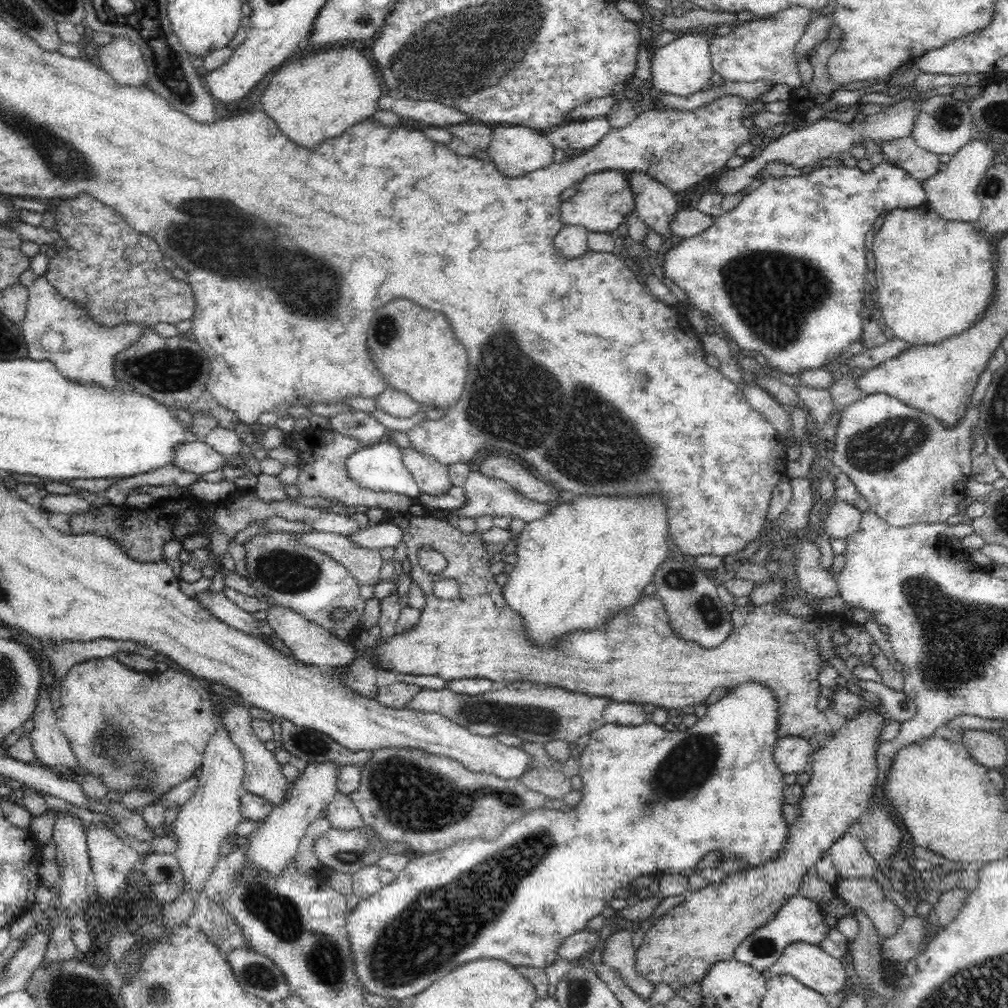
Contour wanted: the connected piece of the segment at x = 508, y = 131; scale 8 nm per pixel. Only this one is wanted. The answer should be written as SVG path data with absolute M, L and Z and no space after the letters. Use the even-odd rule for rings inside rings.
M503 125L493 130L487 155L504 176L518 177L554 163L554 150L543 132L523 126Z

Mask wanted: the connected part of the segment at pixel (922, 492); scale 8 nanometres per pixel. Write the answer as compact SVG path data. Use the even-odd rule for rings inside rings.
M876 393L864 395L860 400L854 401L854 404L847 406L841 413L835 433L835 446L833 451L833 463L844 473L848 479L856 485L856 489L861 496L868 502L869 509L877 514L881 520L884 520L888 525L893 525L895 528L910 528L916 524L938 524L938 522L947 521L953 517L960 508L960 503L967 498L967 484L971 479L971 456L970 456L970 428L976 426L980 417L980 410L983 407L983 401L974 405L972 409L965 411L965 415L957 422L954 427L943 426L934 416L924 414L916 408L912 408L904 404L901 400L888 396L884 393Z

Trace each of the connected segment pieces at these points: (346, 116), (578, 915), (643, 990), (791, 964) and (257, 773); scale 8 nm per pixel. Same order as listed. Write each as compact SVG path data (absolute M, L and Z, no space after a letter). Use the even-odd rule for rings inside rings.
M354 48L328 50L300 60L288 62L276 72L262 94L262 111L270 116L290 140L304 148L318 148L322 140L330 140L351 125L368 119L376 112L380 84L370 62Z
M754 681L735 686L720 702L708 706L708 714L699 718L689 729L679 728L675 732L668 732L662 726L651 722L630 726L605 723L600 728L594 729L579 761L579 776L584 782L582 798L569 812L540 807L526 813L526 816L519 817L493 841L470 838L458 841L441 851L420 854L416 860L412 858L412 862L408 862L408 866L405 866L389 885L383 885L367 899L352 901L345 927L349 936L355 973L363 990L387 1000L391 998L399 1002L408 1000L424 992L440 977L453 972L457 966L482 959L502 960L514 967L531 966L546 969L558 960L557 948L560 943L575 932L586 929L586 922L610 905L615 898L616 890L624 890L638 876L654 872L662 874L685 872L694 868L704 855L714 851L721 854L721 864L732 859L742 861L744 867L746 863L765 865L769 861L774 861L787 841L789 828L782 810L786 786L784 773L778 769L773 760L774 744L777 743L777 724L777 701L772 689Z
M627 928L620 931L606 931L605 934L606 938L603 940L602 948L600 948L602 950L603 964L614 968L620 979L642 1001L647 1001L654 987L652 983L637 974L631 930Z
M803 941L787 945L770 971L776 976L792 976L823 997L840 991L849 976L843 960L824 953L818 945Z
M234 699L232 703L224 710L224 727L229 733L230 739L237 745L242 753L245 765L245 773L242 779L243 789L250 791L260 799L267 800L271 806L277 807L286 798L288 793L288 781L280 771L281 765L275 759L272 751L264 747L263 742L256 736L251 729L251 720L249 706L239 699Z

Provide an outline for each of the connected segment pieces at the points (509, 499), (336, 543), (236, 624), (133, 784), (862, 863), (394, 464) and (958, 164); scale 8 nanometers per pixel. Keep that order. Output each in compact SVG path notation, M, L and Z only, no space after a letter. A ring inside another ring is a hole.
M478 469L470 471L468 480L466 480L466 484L463 486L463 494L466 498L466 503L460 509L452 510L452 516L448 516L440 510L433 510L430 512L430 516L441 522L445 522L445 524L452 522L452 520L460 521L461 519L472 519L476 521L484 516L520 519L524 523L530 524L531 521L540 520L540 518L544 518L550 513L550 507L546 503L538 503L526 499L502 480L494 480L493 478L489 480L482 473L478 473ZM453 515L458 516L458 518L454 519Z
M307 531L298 533L301 545L328 554L344 566L360 586L376 586L380 581L383 559L378 550L357 548L346 536Z
M202 590L202 592L194 594L194 599L222 623L246 635L270 638L272 634L275 634L268 624L256 621L253 613L243 611L222 591Z
M115 655L108 656L105 659L90 659L84 663L74 664L67 672L64 680L61 680L61 701L60 707L55 710L57 725L62 734L68 739L72 753L76 757L77 766L84 775L94 775L102 780L106 785L107 792L115 791L120 794L126 794L130 791L152 791L156 796L162 796L177 784L184 782L190 777L194 777L196 770L200 770L203 762L203 752L211 737L214 736L216 729L219 727L219 721L215 718L211 696L205 682L198 682L186 673L181 673L176 669L166 669L165 671L150 670L138 672L132 670L129 666L122 664Z
M843 833L831 844L830 850L833 866L841 878L863 879L874 876L874 860L867 855L860 838Z
M382 440L382 442L371 447L363 447L350 453L350 456L344 458L344 468L353 484L363 490L398 494L412 500L418 500L422 494L414 481L414 477L410 475L405 464L402 464L401 448L387 443L387 440Z
M972 139L959 152L952 155L950 161L946 163L944 171L921 182L928 202L942 218L972 223L978 220L982 205L977 195L977 188L986 174L987 168L997 158L997 155L988 143L984 143L980 139Z

